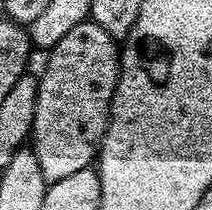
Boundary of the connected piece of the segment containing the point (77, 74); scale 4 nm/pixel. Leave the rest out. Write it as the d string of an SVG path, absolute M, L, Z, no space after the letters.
M90 20L78 24L78 28L73 28L67 36L62 36L56 49L47 55L48 67L44 74L39 75L38 104L30 135L30 148L38 156L38 168L42 168L45 183L63 180L73 172L87 170L93 165L104 140L108 113L112 110L112 97L116 91L116 82L120 79L120 56L117 39L110 37Z

